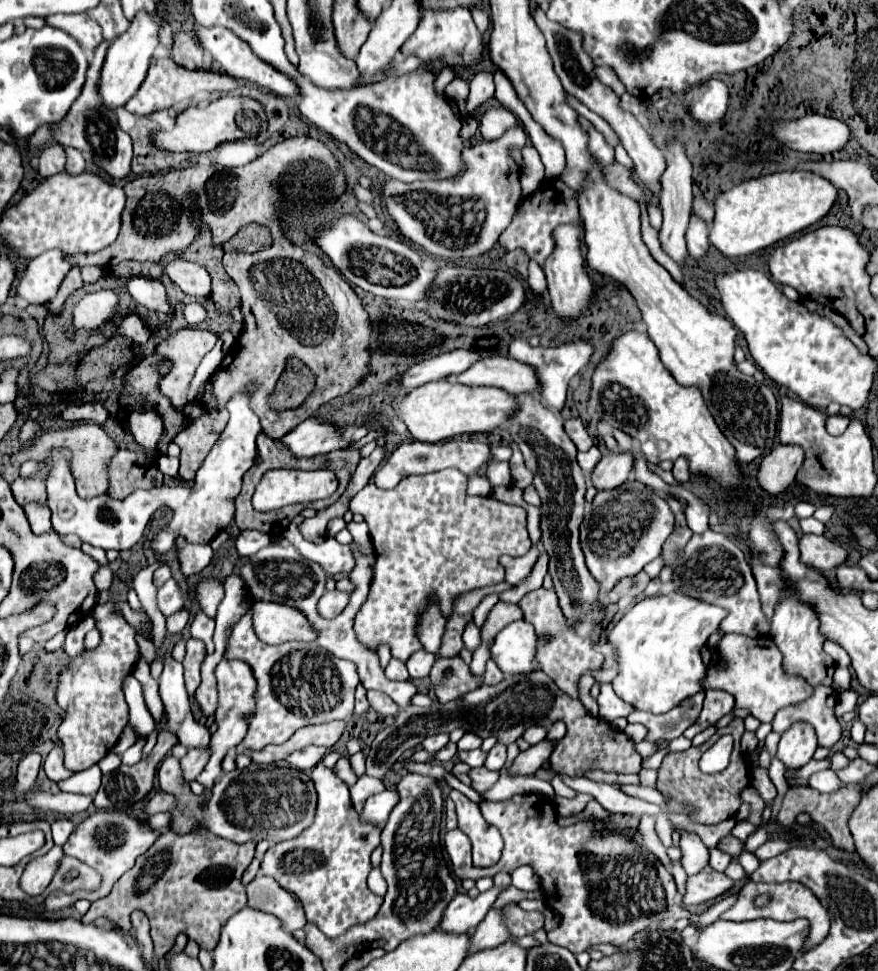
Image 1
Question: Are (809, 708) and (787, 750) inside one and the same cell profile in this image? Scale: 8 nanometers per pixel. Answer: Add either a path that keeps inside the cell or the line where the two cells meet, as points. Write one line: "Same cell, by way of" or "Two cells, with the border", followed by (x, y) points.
Two cells, with the border (781, 734), (792, 723), (805, 721), (814, 727), (819, 746)

